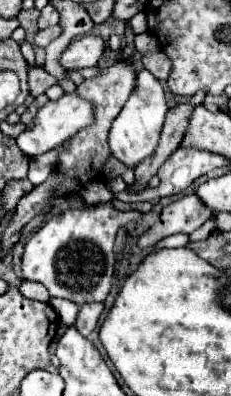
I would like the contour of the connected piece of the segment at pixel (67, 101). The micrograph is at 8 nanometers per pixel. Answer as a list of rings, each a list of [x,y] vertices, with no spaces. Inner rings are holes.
[[[76,92],[72,94],[62,94],[58,100],[48,100],[36,114],[36,118],[26,126],[26,130],[16,138],[18,148],[30,156],[36,158],[60,144],[64,144],[66,140],[70,140],[74,134],[78,134],[80,130],[84,130],[86,126],[90,126],[94,122],[94,106],[90,100],[84,100],[82,96],[78,96]]]

